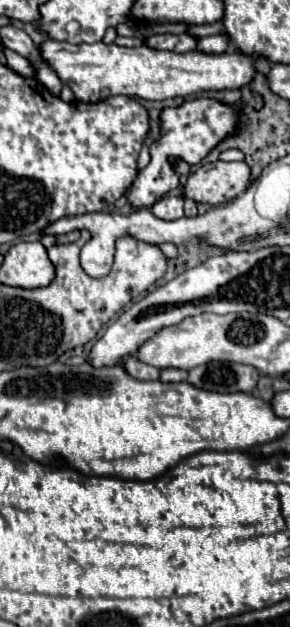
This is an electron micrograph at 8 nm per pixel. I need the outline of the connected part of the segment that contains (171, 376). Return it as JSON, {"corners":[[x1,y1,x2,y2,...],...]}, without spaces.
{"corners":[[166,369,160,373,162,383,182,383,186,381,186,377,188,377,188,371,184,369]]}

